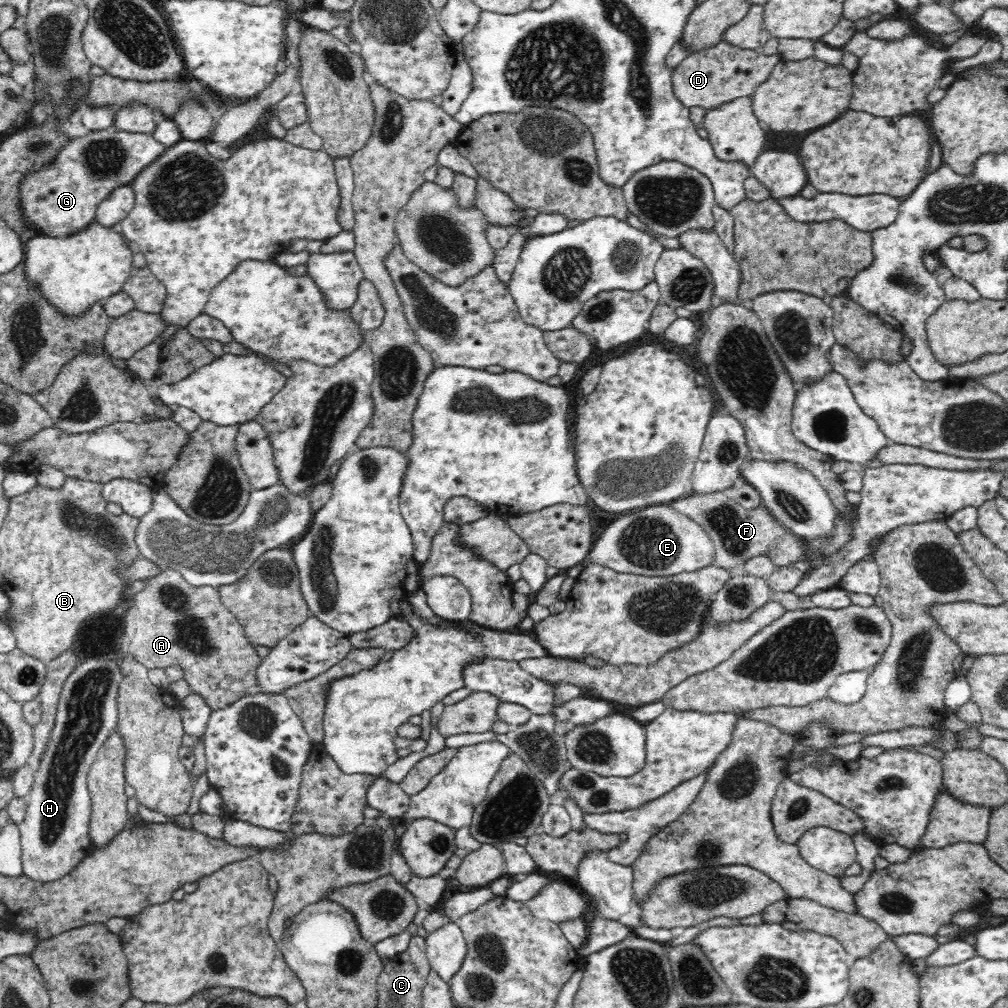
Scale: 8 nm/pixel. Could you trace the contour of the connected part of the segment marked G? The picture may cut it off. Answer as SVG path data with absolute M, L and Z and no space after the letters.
M113 129L90 131L85 136L66 138L64 147L58 151L52 162L46 162L38 170L30 170L20 178L20 209L26 224L36 230L36 234L44 234L52 238L60 238L79 233L95 221L98 205L113 190L130 183L147 166L150 166L167 150L156 143L152 134L129 133Z

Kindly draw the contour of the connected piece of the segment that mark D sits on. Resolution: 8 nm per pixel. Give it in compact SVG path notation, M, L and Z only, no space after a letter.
M722 40L713 47L690 53L673 69L673 91L688 108L701 106L708 112L737 98L752 96L755 88L768 80L780 61L782 58L778 53L762 54L760 50L746 50Z

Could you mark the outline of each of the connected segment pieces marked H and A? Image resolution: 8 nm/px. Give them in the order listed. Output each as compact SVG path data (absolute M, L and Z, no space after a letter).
M88 658L63 684L56 722L35 772L24 817L19 822L24 875L32 880L58 880L71 874L76 865L95 852L89 834L92 799L87 776L100 747L115 732L121 678L120 667L114 659Z
M164 567L160 574L144 581L144 588L130 597L132 606L127 608L122 634L122 652L133 654L134 658L150 668L166 668L178 665L183 670L191 692L202 699L212 711L230 706L237 699L248 694L248 688L256 686L255 670L263 658L245 635L244 627L221 601L219 590L214 586L192 586L176 569Z

